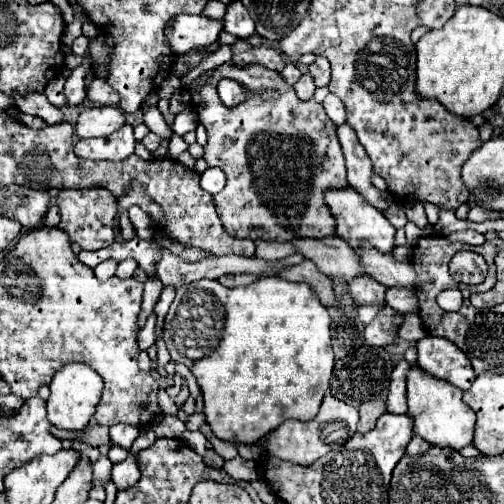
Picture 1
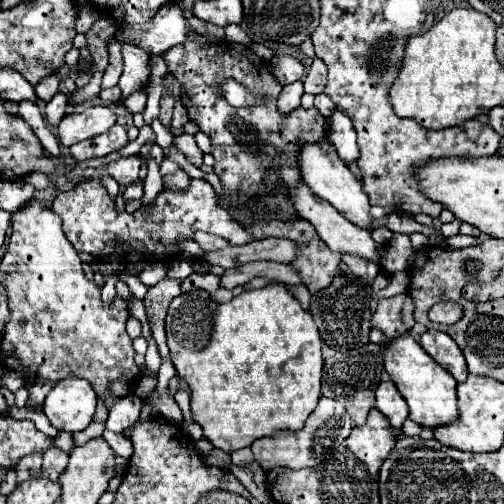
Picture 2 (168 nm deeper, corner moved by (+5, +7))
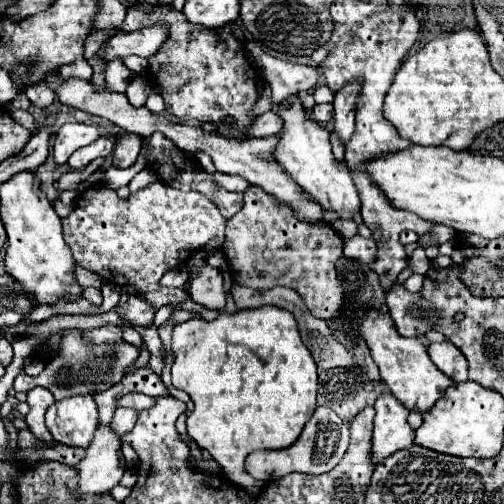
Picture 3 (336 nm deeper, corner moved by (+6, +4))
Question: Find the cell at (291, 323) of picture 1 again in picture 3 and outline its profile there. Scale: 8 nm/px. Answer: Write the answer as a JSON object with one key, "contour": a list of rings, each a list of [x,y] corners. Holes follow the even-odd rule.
{"contour":[[[259,306],[237,310],[235,314],[219,312],[211,322],[205,318],[191,318],[175,324],[171,350],[175,354],[171,366],[173,386],[185,390],[195,404],[193,412],[187,416],[189,436],[221,464],[225,476],[233,484],[245,488],[249,496],[255,496],[259,492],[257,482],[245,472],[243,464],[247,454],[253,450],[279,450],[293,444],[317,406],[317,364],[301,340],[295,316],[277,306]]]}

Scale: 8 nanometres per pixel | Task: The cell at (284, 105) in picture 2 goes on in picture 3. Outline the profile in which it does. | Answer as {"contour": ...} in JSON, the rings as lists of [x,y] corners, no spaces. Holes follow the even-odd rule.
{"contour":[[[269,110],[261,116],[257,116],[257,120],[253,122],[253,128],[249,128],[249,132],[253,132],[255,138],[261,138],[261,136],[271,136],[271,134],[277,134],[281,132],[283,128],[283,120],[277,112]]]}

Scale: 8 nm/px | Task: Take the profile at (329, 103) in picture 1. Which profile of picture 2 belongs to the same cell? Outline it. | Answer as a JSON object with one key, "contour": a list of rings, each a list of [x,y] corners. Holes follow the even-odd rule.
{"contour":[[[320,93],[320,95],[316,95],[316,101],[314,101],[314,107],[324,115],[324,117],[330,117],[332,115],[332,111],[336,109],[336,105],[332,103],[332,99],[330,97],[326,97],[324,93]]]}

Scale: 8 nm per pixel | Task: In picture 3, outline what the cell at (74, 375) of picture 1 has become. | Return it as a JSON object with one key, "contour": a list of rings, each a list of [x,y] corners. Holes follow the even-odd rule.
{"contour":[[[91,394],[69,396],[49,406],[45,424],[55,442],[87,448],[97,428],[97,406]]]}

